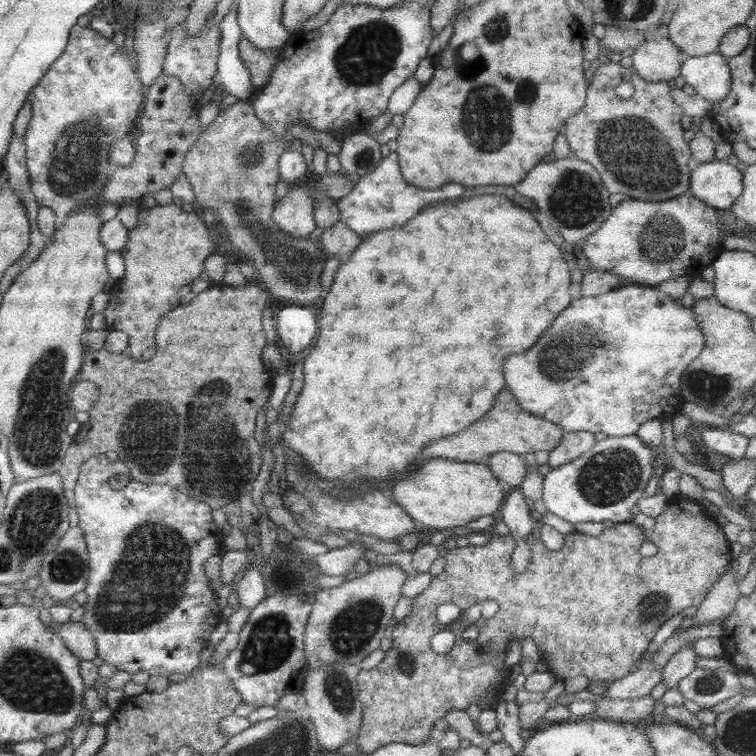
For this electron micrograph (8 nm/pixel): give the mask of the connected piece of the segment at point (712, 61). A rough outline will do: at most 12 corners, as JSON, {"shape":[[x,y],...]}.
{"shape":[[688,57],[680,76],[713,104],[730,93],[728,58]]}

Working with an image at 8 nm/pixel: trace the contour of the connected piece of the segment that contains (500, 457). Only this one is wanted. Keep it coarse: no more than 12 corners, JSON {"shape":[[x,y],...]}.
{"shape":[[494,452],[488,468],[499,480],[520,487],[532,461],[512,452]]}

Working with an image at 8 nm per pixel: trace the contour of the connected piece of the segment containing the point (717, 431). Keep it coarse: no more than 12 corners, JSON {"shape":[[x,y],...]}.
{"shape":[[717,426],[700,433],[704,446],[732,460],[746,454],[747,436]]}

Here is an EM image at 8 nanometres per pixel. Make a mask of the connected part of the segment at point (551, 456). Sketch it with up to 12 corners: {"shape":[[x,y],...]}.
{"shape":[[566,432],[548,465],[568,464],[596,444],[594,432]]}

